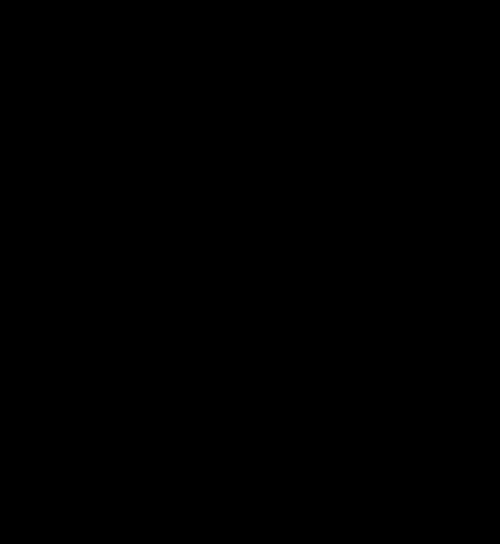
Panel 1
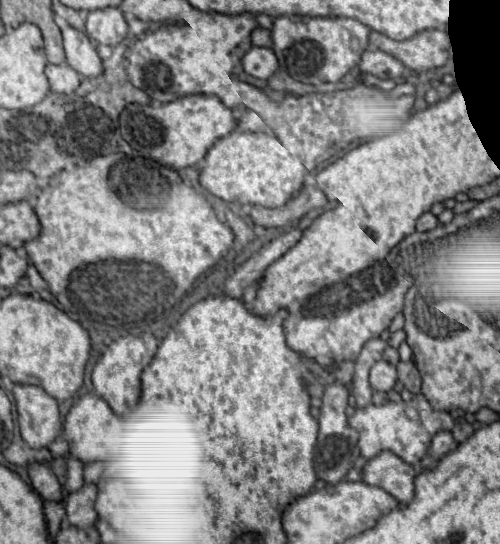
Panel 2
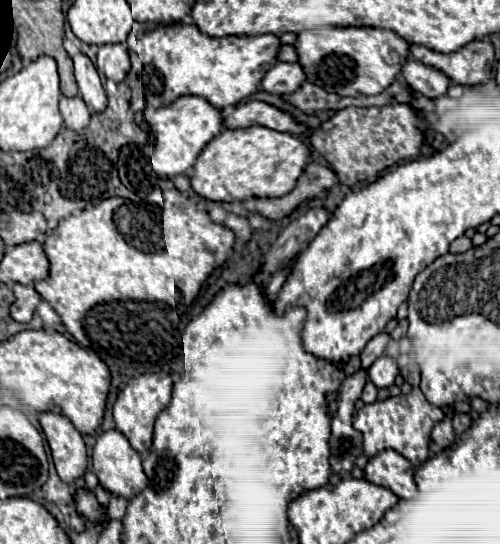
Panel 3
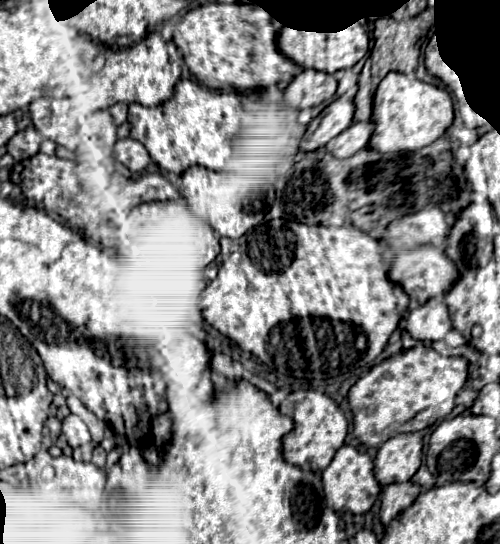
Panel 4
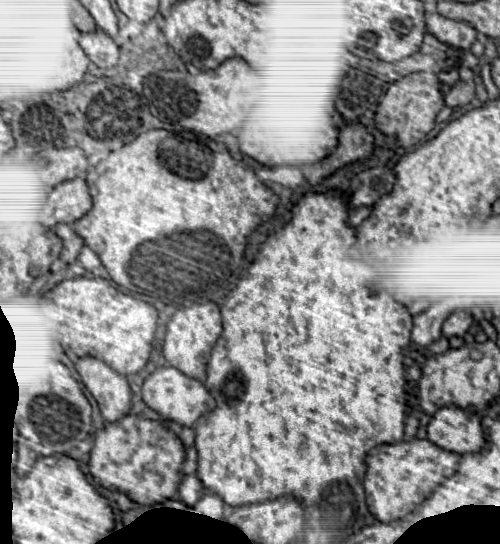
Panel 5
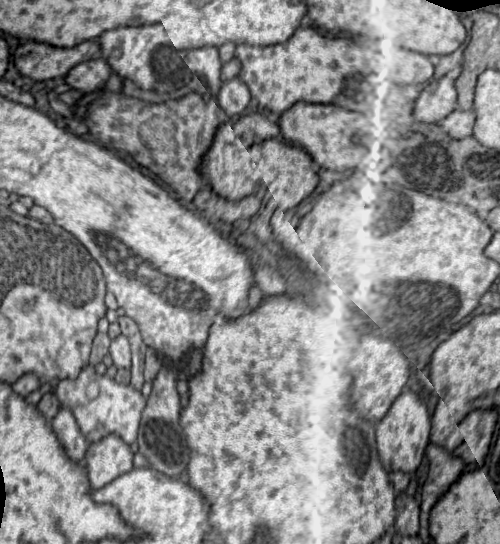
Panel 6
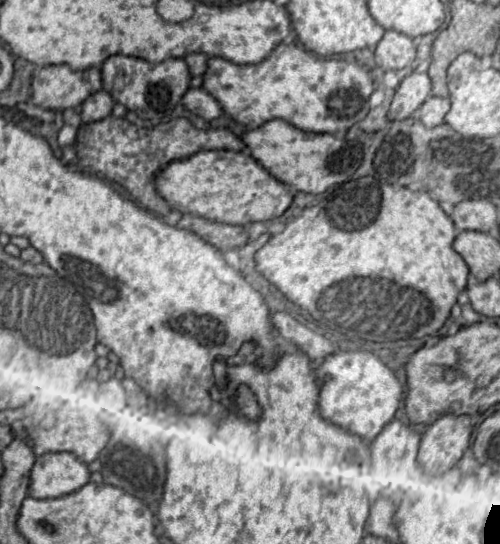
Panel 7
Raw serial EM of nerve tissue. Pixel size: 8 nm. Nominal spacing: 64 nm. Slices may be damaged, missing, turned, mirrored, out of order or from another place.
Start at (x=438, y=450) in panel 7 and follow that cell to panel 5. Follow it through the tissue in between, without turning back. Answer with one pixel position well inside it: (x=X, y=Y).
(x=112, y=391)

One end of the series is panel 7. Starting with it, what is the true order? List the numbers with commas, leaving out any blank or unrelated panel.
7, 4, 6, 2, 3, 5

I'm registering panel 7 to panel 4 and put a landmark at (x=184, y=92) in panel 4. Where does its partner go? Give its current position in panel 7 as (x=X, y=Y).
(x=290, y=55)

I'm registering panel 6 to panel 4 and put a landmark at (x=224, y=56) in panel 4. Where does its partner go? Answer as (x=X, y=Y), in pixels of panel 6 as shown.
(x=341, y=7)

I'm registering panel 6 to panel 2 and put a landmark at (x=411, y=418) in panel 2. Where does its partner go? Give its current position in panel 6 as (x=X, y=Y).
(x=96, y=393)

